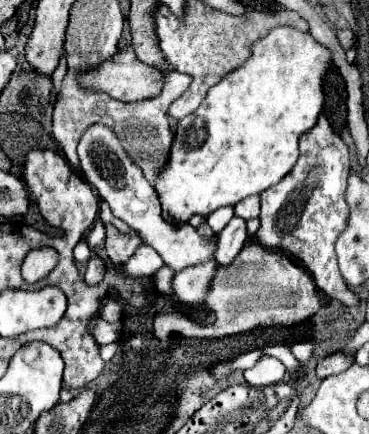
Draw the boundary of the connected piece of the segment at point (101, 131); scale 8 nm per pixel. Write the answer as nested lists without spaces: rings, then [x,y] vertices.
[[[94,123],[92,127],[88,127],[78,141],[78,161],[86,181],[98,191],[98,197],[104,199],[110,205],[112,213],[130,229],[134,229],[146,245],[154,247],[168,267],[172,267],[174,271],[182,271],[190,265],[200,265],[214,257],[214,239],[200,237],[188,223],[176,227],[162,219],[160,199],[156,191],[146,181],[142,169],[126,153],[118,133],[112,127],[104,123]]]

